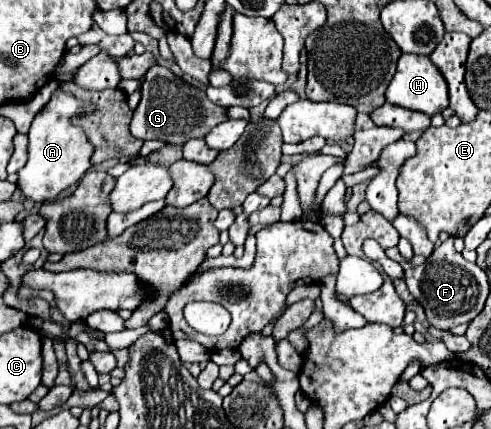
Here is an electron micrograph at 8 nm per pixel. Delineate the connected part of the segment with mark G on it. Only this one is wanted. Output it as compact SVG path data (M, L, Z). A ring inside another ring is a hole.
M152 66L142 84L142 100L134 110L130 132L140 140L164 140L168 144L184 144L192 138L204 138L216 124L226 120L226 110L212 104L202 90L192 88L164 66Z

